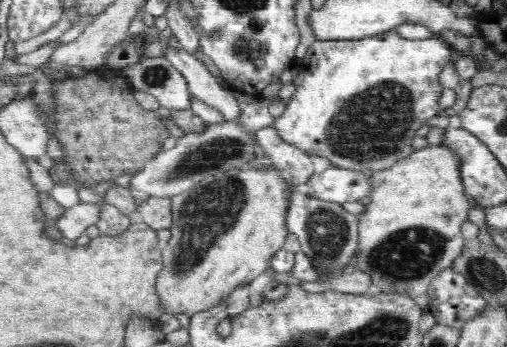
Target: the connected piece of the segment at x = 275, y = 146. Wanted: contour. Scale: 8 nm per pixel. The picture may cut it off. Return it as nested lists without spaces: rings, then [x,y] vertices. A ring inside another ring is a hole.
[[[275,127],[262,128],[262,131],[256,133],[256,140],[266,158],[270,159],[272,166],[279,169],[282,172],[281,175],[295,186],[304,185],[311,175],[315,174],[311,157],[283,140]]]

